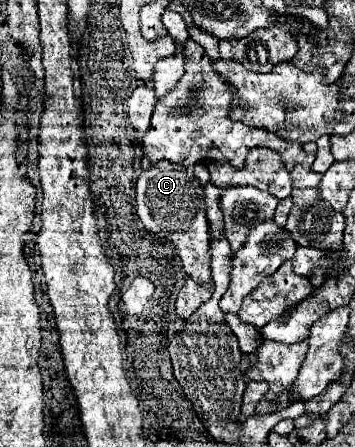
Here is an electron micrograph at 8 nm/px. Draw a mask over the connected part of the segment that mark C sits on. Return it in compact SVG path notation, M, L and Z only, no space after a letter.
M160 161L156 165L150 165L142 175L136 181L136 211L142 225L152 231L152 235L164 235L164 239L176 247L176 255L180 255L184 271L196 283L212 283L210 233L205 214L204 189L200 183L196 183L192 167L184 169L174 163Z

